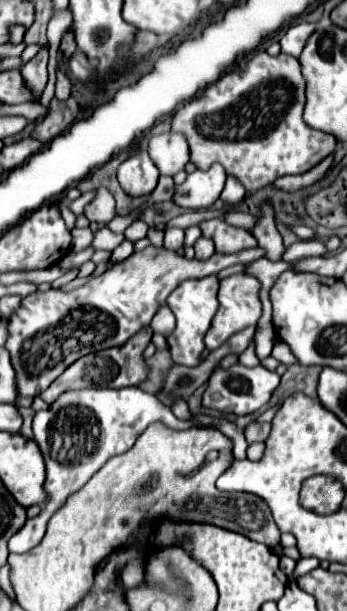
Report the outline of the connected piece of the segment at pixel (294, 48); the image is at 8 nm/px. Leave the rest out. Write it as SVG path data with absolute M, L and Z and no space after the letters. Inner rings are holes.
M297 23L297 25L291 25L283 37L279 39L281 43L281 53L287 53L291 57L299 57L309 35L315 31L315 25L313 23Z

